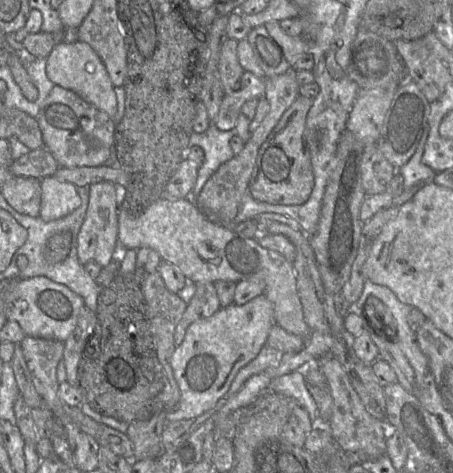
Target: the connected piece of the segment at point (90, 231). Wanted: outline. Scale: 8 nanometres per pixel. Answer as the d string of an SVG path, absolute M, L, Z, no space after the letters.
M109 182L88 186L89 202L83 224L77 236L77 256L82 265L94 261L102 268L120 252L118 240L118 212L121 191Z

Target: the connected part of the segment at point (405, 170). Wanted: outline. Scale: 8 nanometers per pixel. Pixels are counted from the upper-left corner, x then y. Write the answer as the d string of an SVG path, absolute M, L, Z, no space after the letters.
M422 137L416 152L408 163L397 170L403 177L405 188L400 196L394 198L394 205L397 207L408 202L425 184L433 182L437 174L422 162L427 138Z

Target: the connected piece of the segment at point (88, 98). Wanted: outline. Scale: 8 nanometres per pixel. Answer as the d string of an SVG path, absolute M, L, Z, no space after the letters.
M59 42L47 57L47 77L54 85L76 93L87 103L114 119L117 113L117 97L102 60L85 42Z

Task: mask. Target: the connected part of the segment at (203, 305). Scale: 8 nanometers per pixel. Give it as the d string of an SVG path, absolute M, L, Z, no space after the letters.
M197 282L196 290L188 303L174 332L176 346L184 340L188 327L195 321L207 318L216 313L221 307L214 283Z

